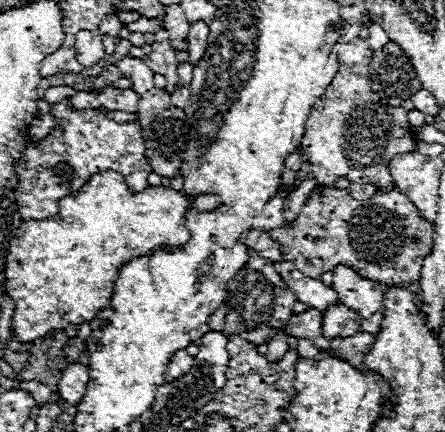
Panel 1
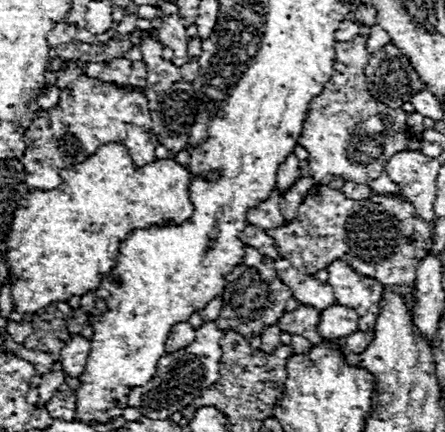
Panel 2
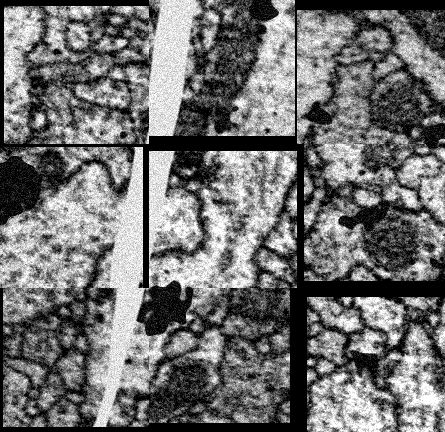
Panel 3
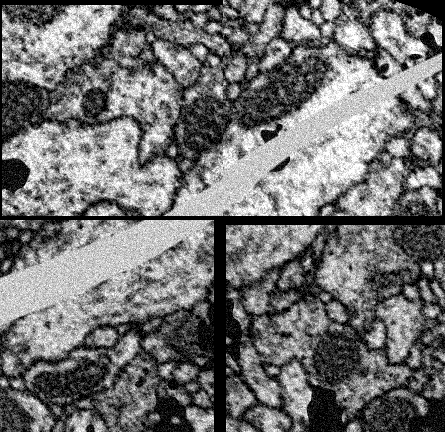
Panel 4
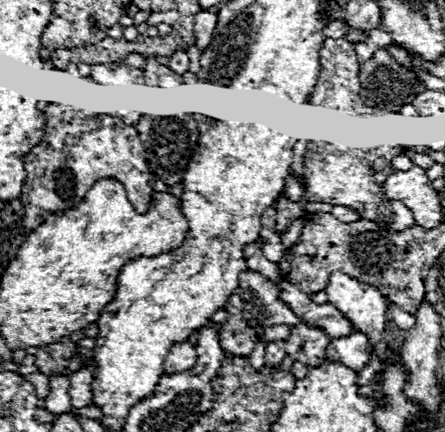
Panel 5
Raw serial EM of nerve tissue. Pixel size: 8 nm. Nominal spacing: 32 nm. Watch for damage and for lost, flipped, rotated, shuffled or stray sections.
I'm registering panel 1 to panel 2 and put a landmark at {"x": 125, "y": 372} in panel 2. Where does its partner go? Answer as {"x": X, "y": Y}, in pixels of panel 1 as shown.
{"x": 124, "y": 400}

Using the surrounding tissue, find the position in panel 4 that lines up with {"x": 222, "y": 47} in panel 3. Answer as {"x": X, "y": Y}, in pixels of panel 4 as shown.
{"x": 277, "y": 75}

